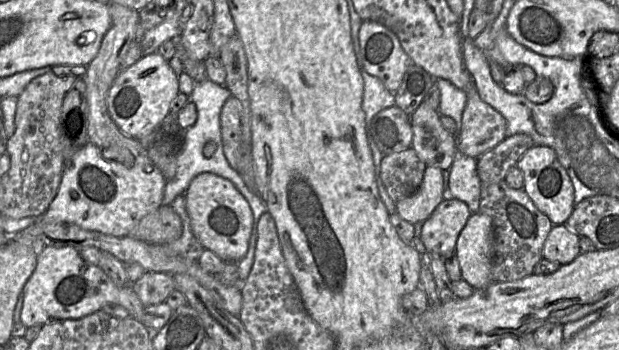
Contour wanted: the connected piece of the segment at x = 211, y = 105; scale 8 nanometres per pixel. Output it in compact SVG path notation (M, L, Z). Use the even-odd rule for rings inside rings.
M208 78L194 84L194 89L191 95L189 96L189 100L196 105L197 121L193 126L187 128L184 131L183 143L181 145L180 150L176 154L177 172L174 178L167 181L165 184L162 205L171 205L172 201L178 195L184 195L192 179L201 173L204 172L213 173L231 181L238 189L238 191L246 199L253 214L253 225L252 225L252 232L249 238L248 249L245 256L237 262L239 277L241 283L243 283L245 282L247 276L249 275L251 267L253 265L257 241L257 224L261 215L266 212L266 206L257 193L254 193L248 189L243 179L241 178L240 174L230 166L229 162L227 161L224 155L220 118L222 108L225 102L231 96L232 96L231 92L225 85L216 84ZM209 141L215 143L216 150L210 158L206 158L203 154L203 149L205 144Z

